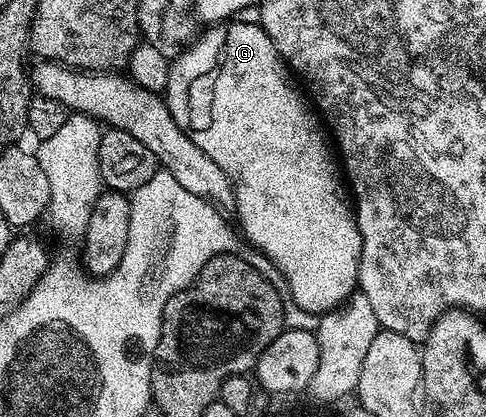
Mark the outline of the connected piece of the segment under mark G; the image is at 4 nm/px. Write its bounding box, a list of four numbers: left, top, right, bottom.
[165,21,361,316]

